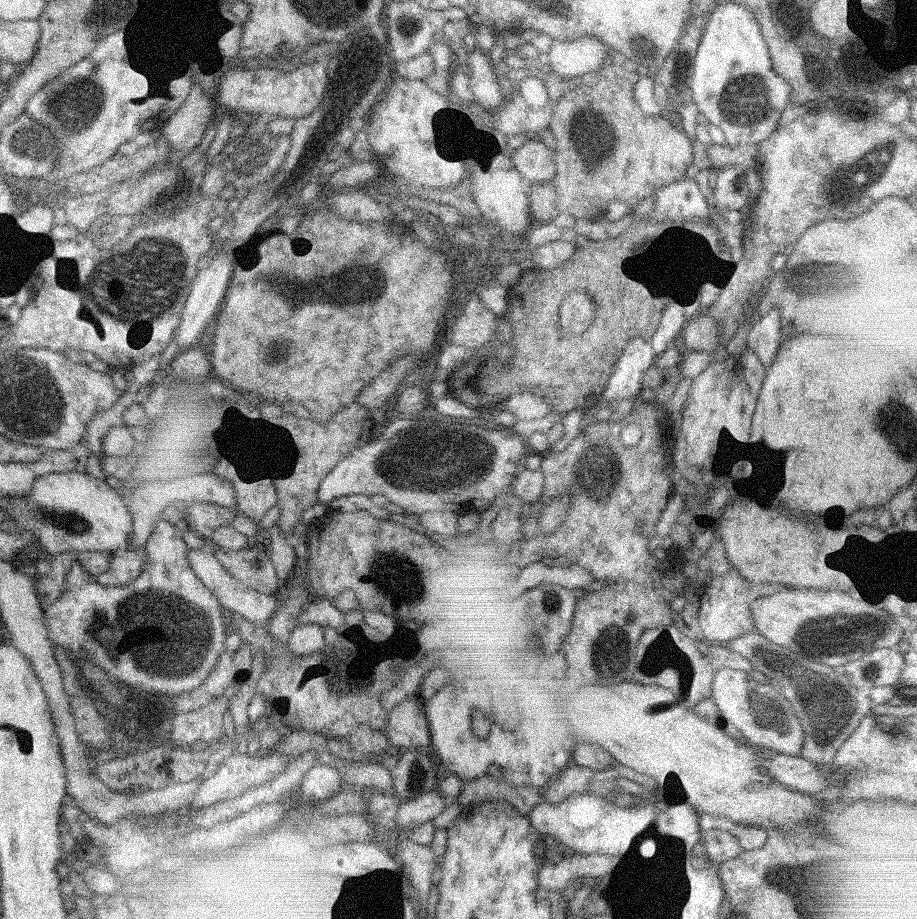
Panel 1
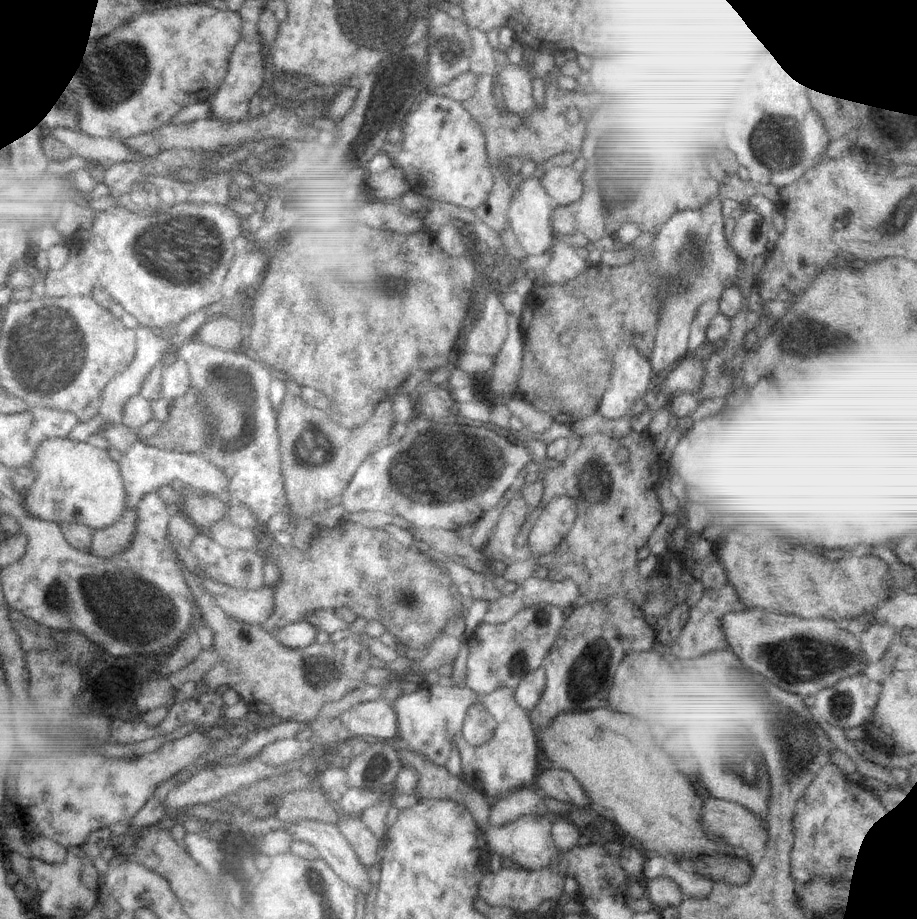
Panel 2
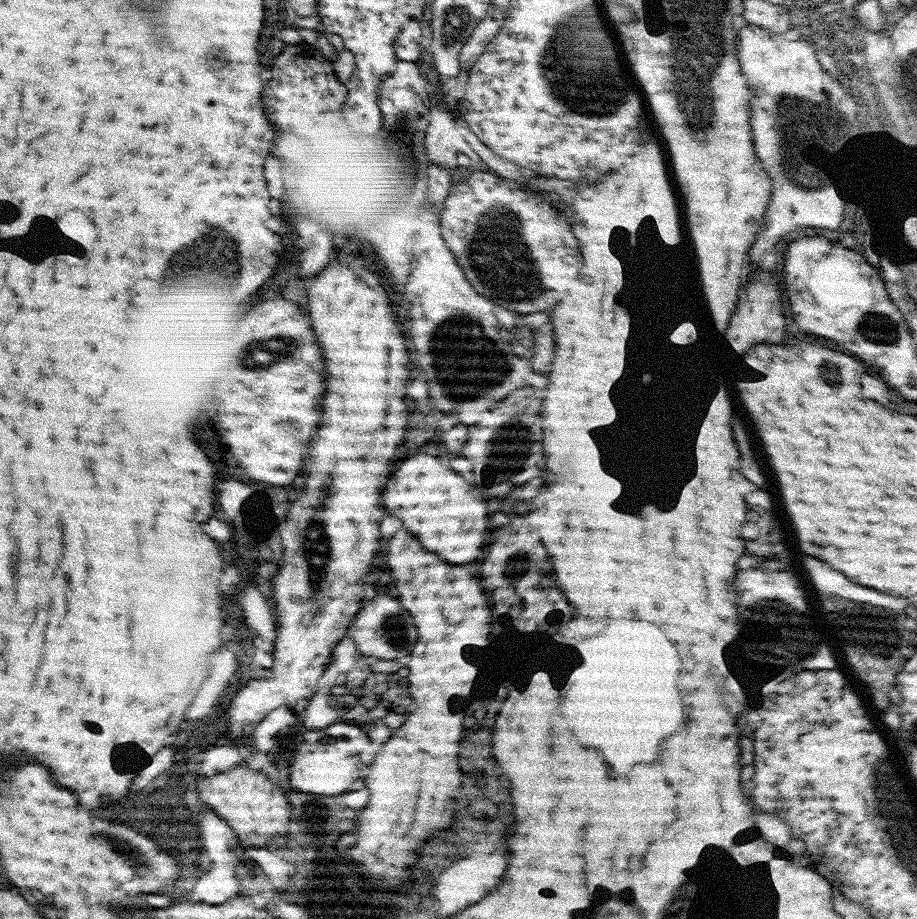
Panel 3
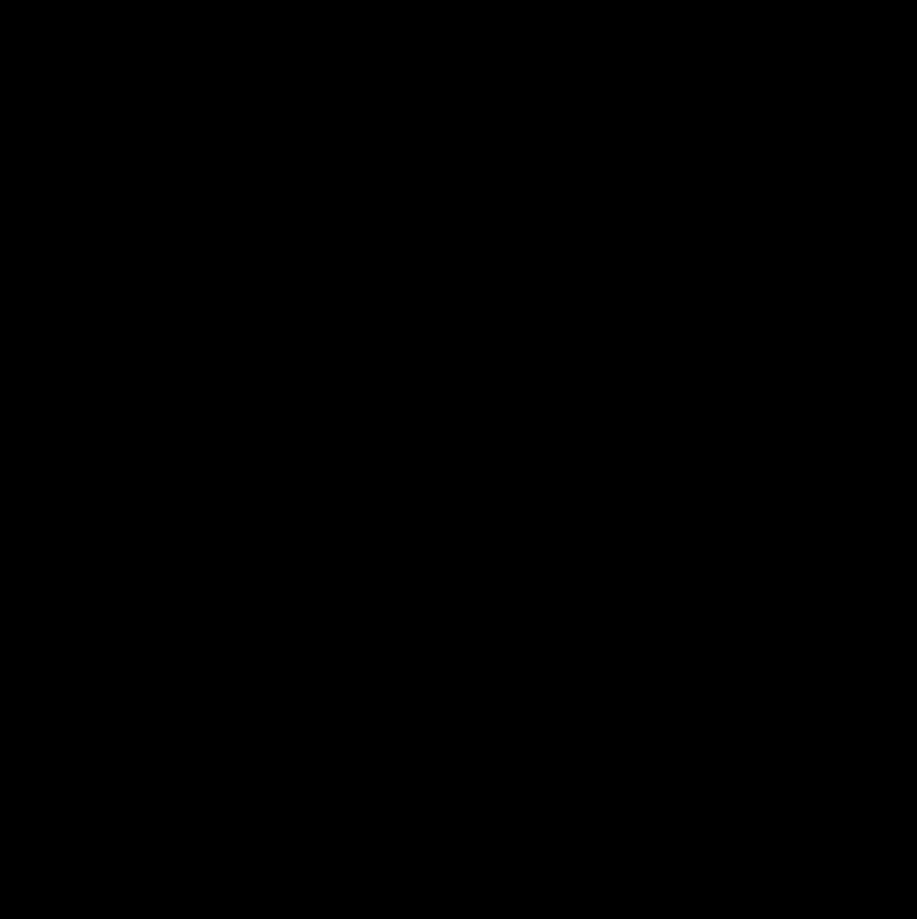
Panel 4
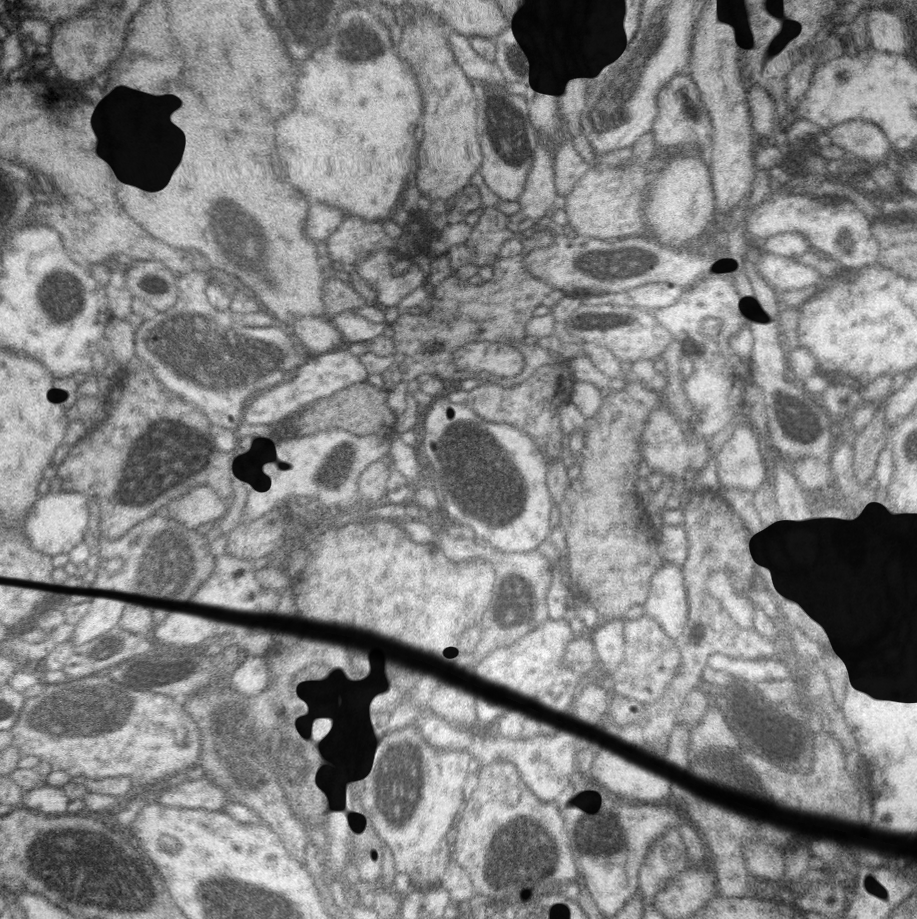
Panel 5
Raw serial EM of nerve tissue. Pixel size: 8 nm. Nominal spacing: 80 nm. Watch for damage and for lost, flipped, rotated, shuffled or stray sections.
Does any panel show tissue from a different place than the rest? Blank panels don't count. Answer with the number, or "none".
3

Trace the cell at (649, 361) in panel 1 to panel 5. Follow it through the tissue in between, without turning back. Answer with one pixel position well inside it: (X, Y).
(326, 374)

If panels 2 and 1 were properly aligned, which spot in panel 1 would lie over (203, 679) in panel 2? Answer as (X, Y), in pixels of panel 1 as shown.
(234, 698)

